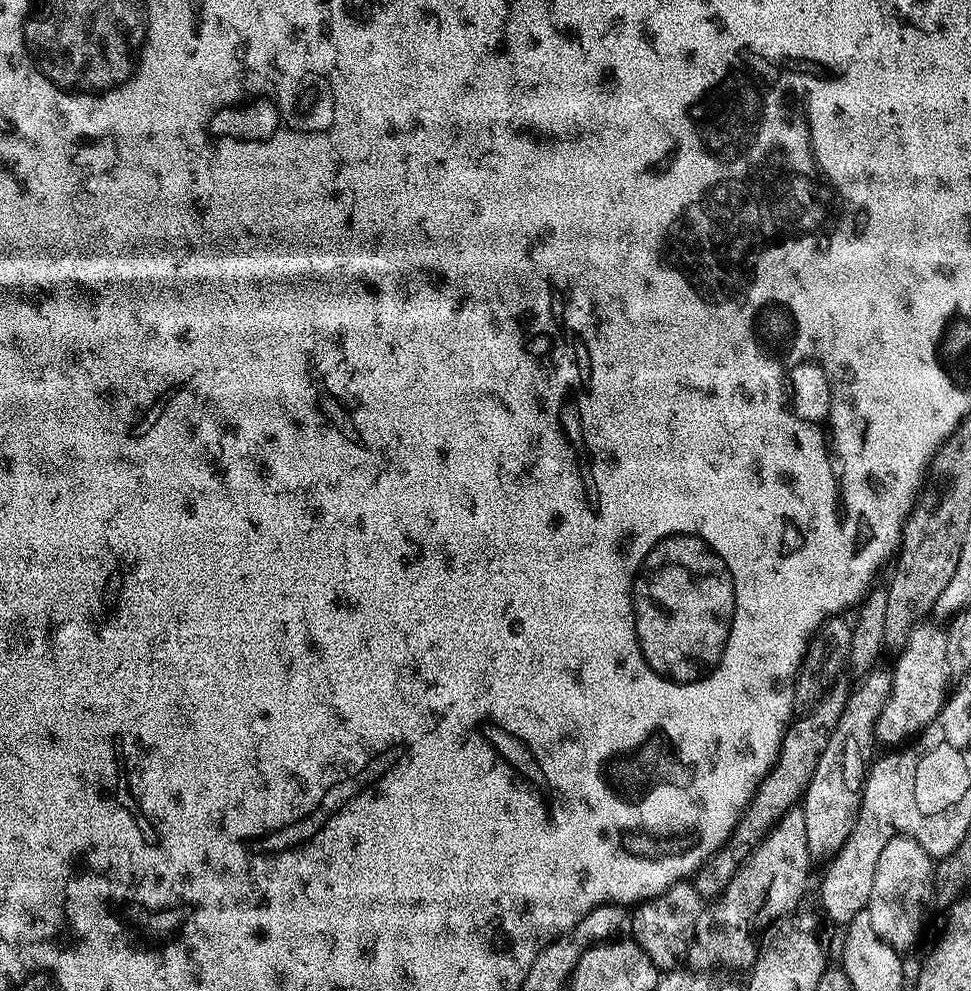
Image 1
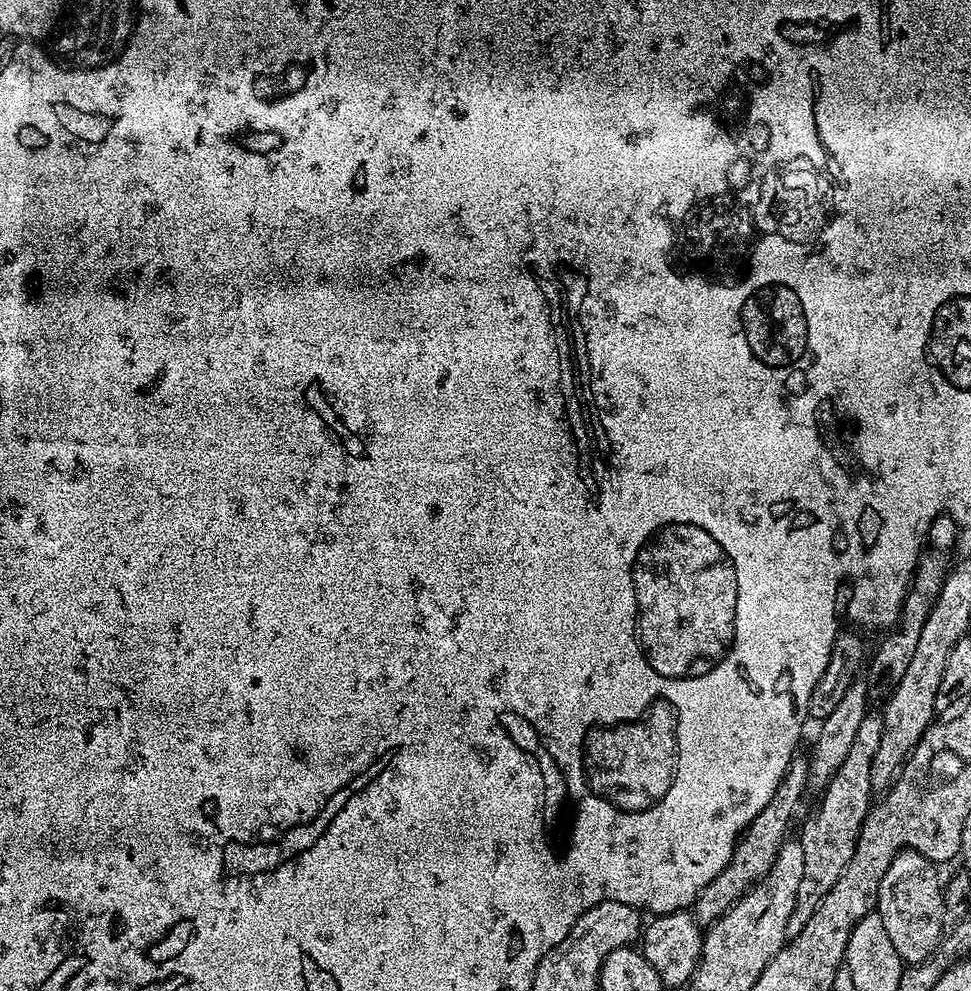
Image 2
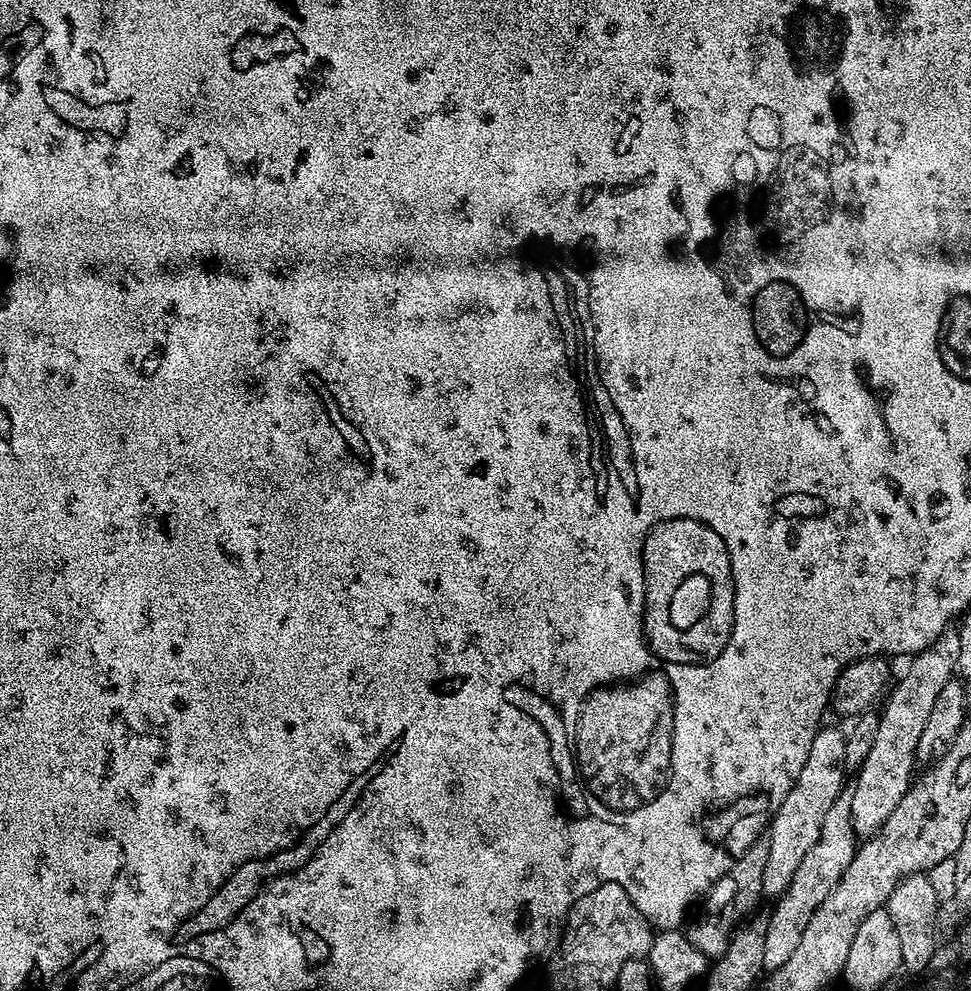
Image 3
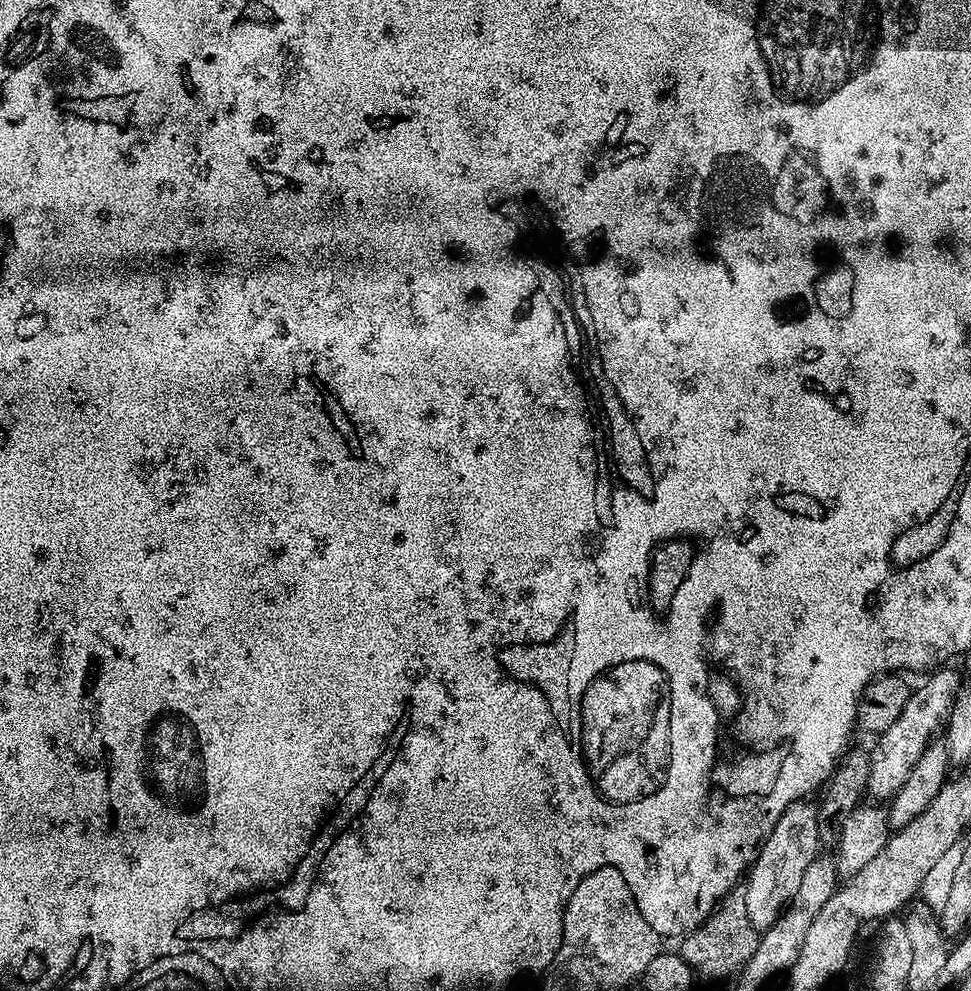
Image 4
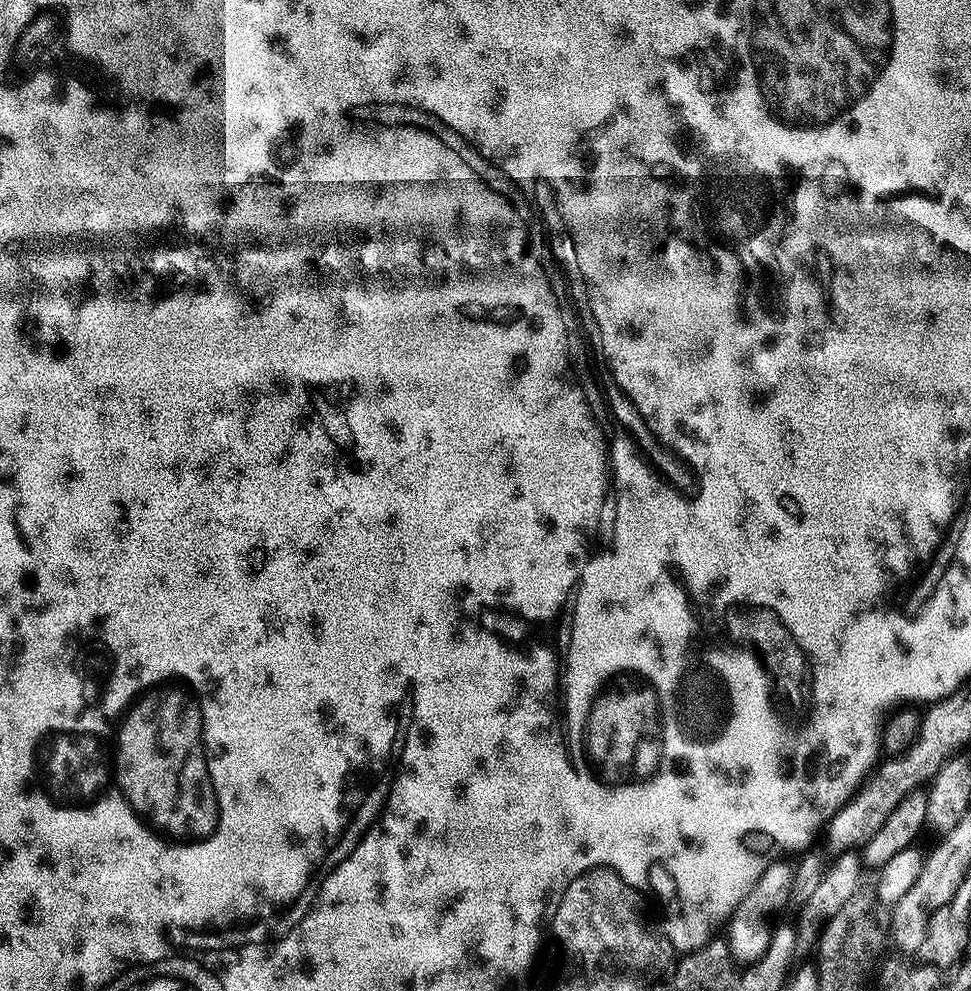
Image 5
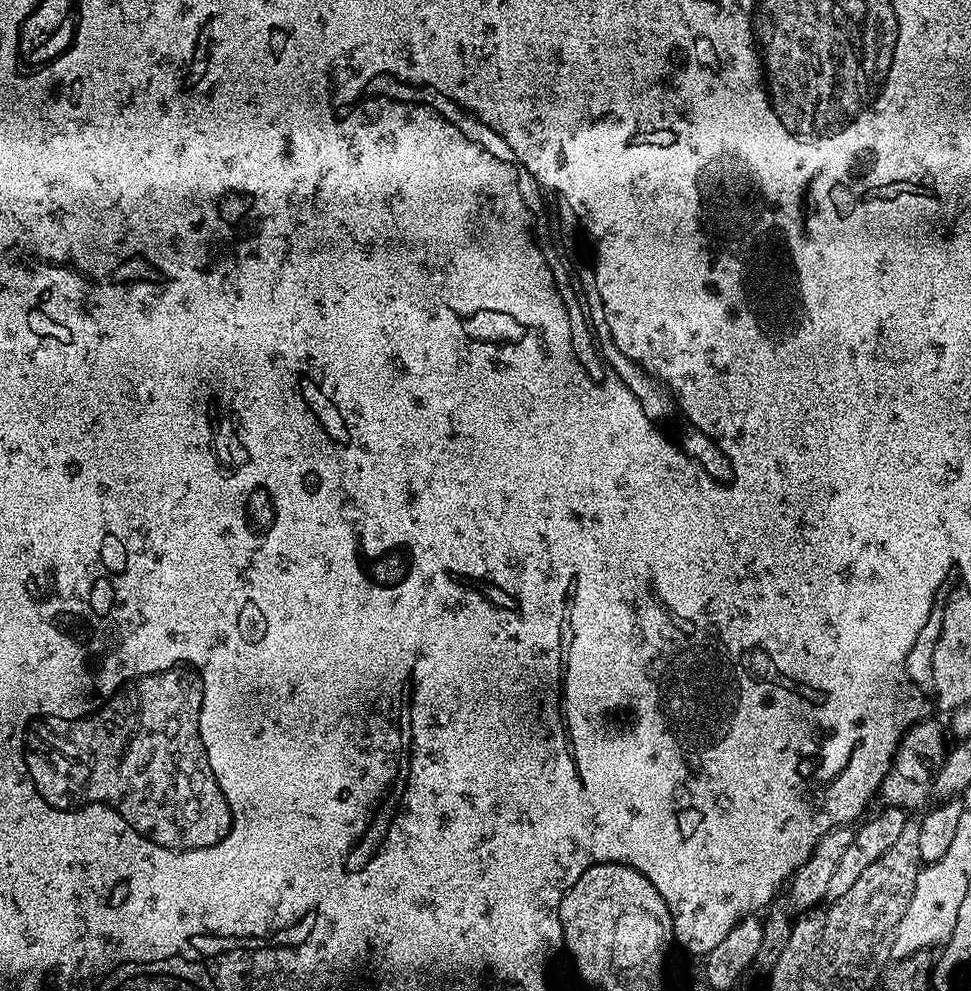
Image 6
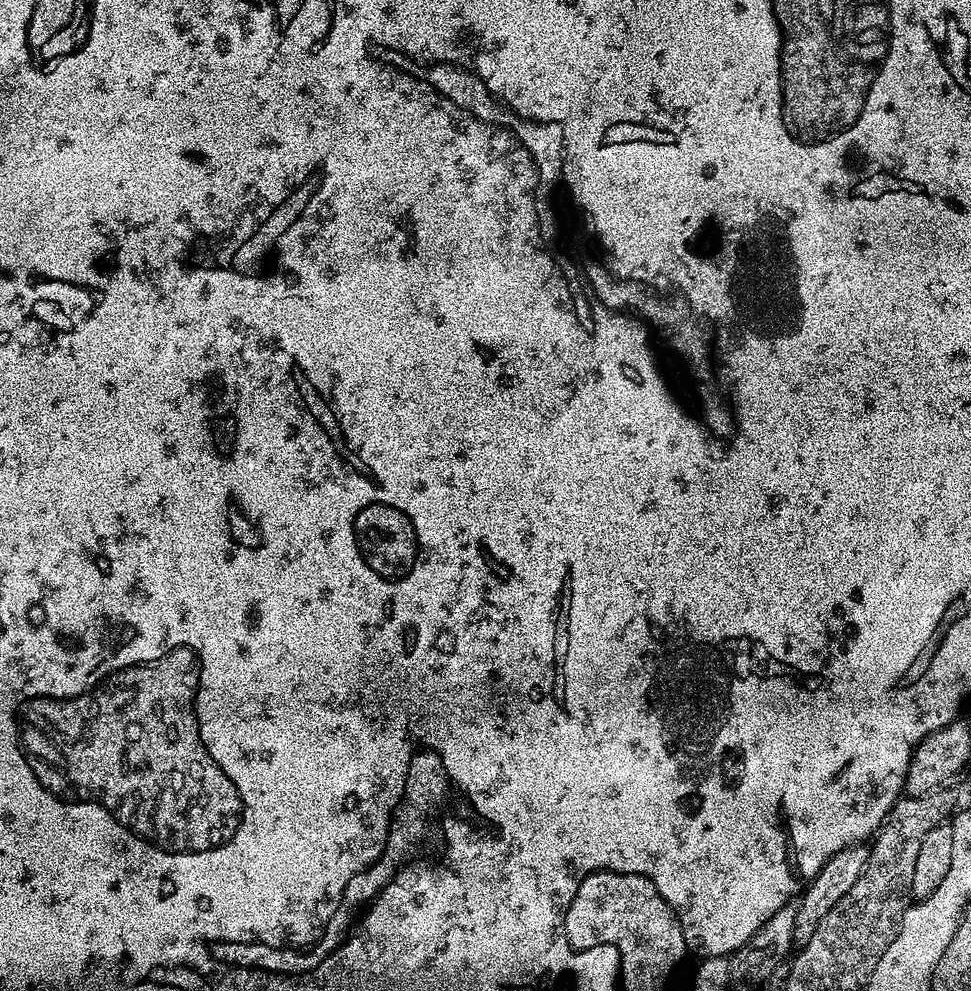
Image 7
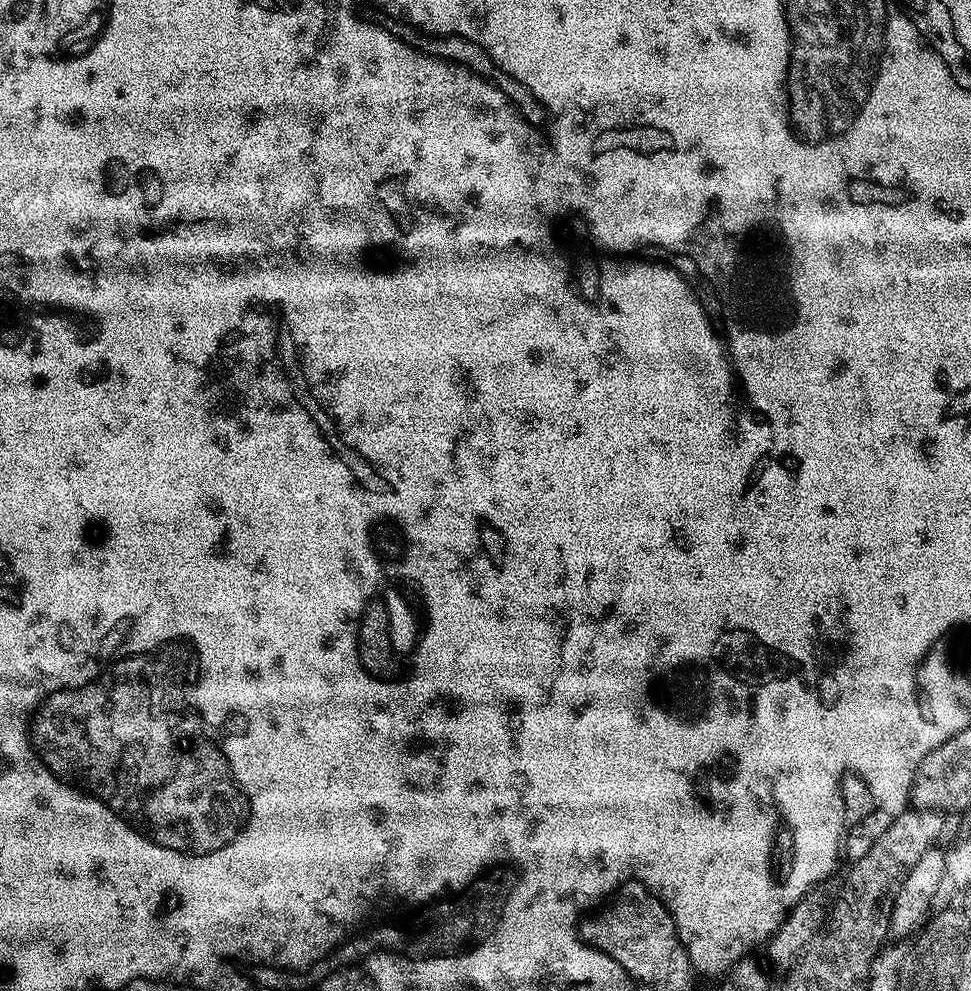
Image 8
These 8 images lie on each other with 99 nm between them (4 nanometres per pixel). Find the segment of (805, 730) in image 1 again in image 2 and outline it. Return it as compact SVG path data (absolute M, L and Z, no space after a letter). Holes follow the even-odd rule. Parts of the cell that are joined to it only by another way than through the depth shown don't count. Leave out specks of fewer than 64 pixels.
M797 754L792 757L782 782L778 782L778 790L774 790L774 798L770 798L770 802L762 806L762 814L758 814L758 818L754 818L754 822L750 822L748 829L740 835L734 854L730 862L726 862L722 874L718 874L718 878L714 878L714 882L710 882L698 894L694 905L697 924L711 926L715 920L722 918L722 914L726 914L733 908L767 874L770 866L774 866L780 848L789 835L788 826L792 820L792 814L804 790L808 790L809 786L808 761L803 755Z

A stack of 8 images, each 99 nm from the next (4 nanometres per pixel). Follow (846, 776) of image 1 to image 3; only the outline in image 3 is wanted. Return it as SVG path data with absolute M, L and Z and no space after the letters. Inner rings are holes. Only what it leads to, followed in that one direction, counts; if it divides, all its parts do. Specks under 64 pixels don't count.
M845 790L834 802L834 806L830 806L826 819L822 821L822 834L818 834L818 842L806 850L794 878L790 878L790 886L775 901L776 910L768 928L763 931L762 958L765 969L775 970L790 962L790 954L798 950L798 942L802 942L802 934L806 934L806 926L810 926L814 910L818 910L818 906L830 898L834 886L838 886L842 874L846 874L846 866L850 866L858 847L858 837L850 814L851 798L851 791Z

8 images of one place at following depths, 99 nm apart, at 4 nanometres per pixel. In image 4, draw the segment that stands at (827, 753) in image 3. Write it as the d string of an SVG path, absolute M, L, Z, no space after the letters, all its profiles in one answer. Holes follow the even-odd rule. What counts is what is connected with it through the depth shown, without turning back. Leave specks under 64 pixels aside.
M797 802L790 805L778 818L774 830L760 845L756 858L752 861L752 867L746 873L748 884L743 885L746 894L746 918L752 923L757 933L765 932L770 926L774 926L774 922L788 907L794 894L798 894L798 885L802 882L802 874L806 874L806 866L810 866L810 862L821 851L820 847L822 847L822 841L818 830L817 809L813 805L811 808L808 802Z

